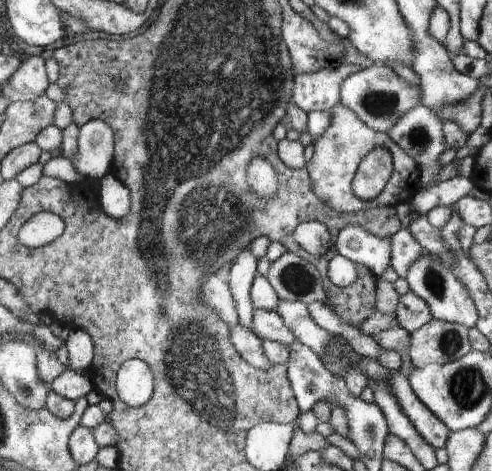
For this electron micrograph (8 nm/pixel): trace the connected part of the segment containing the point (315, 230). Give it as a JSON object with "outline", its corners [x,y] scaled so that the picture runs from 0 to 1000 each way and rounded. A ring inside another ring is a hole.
{"outline":[[[646,469],[606,476],[593,493],[593,505],[614,531],[642,548],[663,544],[679,516],[665,480]]]}

